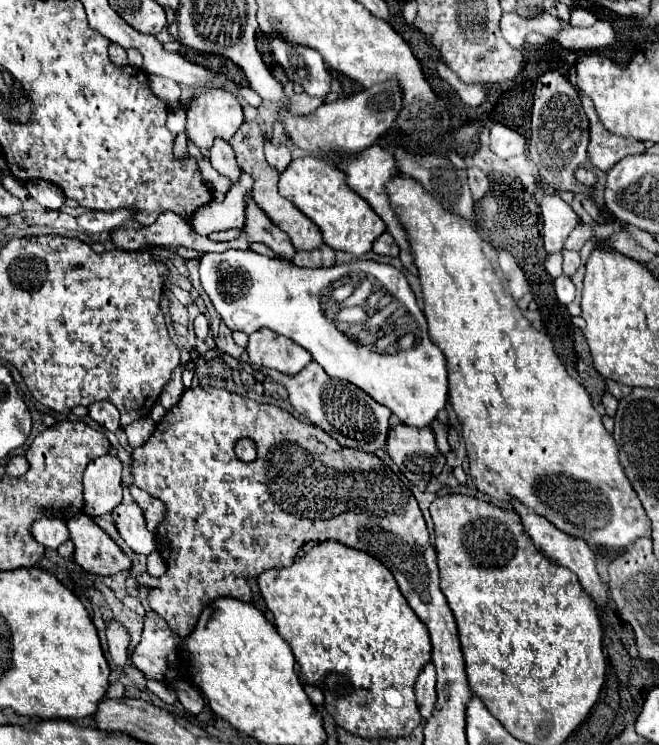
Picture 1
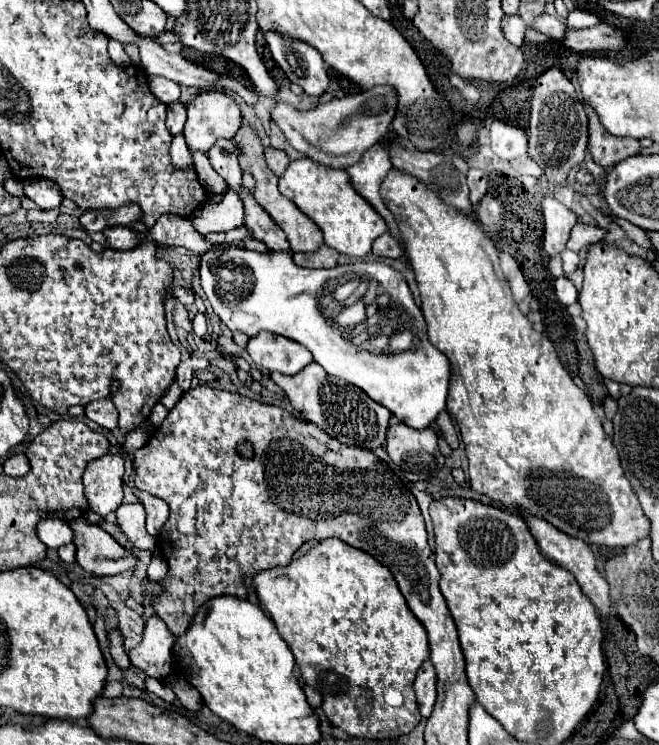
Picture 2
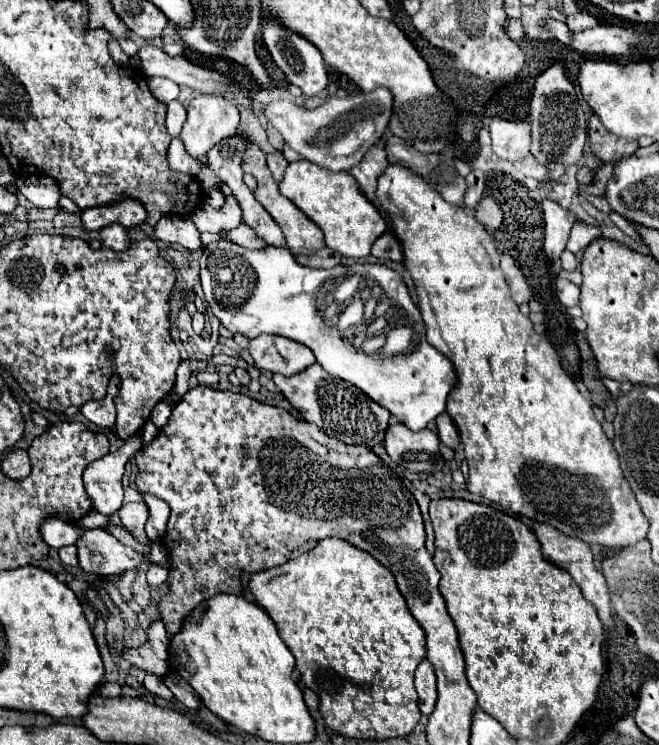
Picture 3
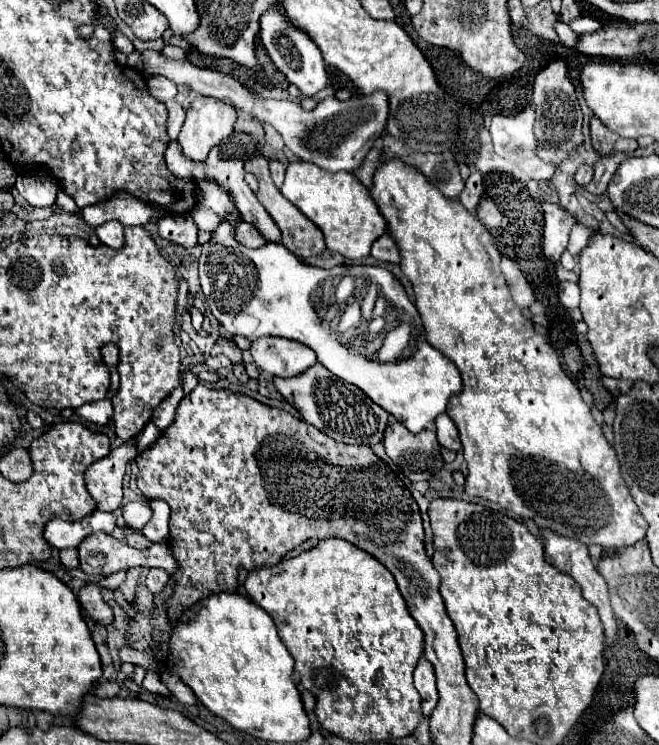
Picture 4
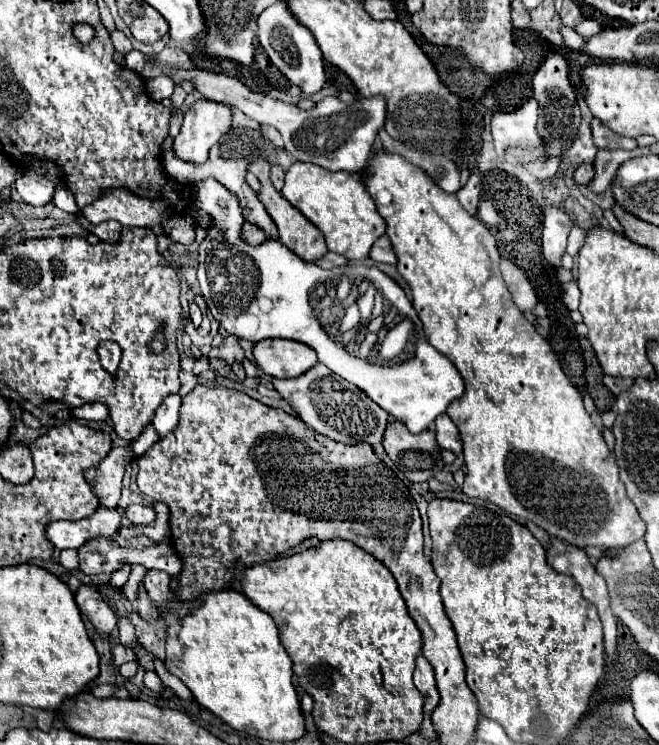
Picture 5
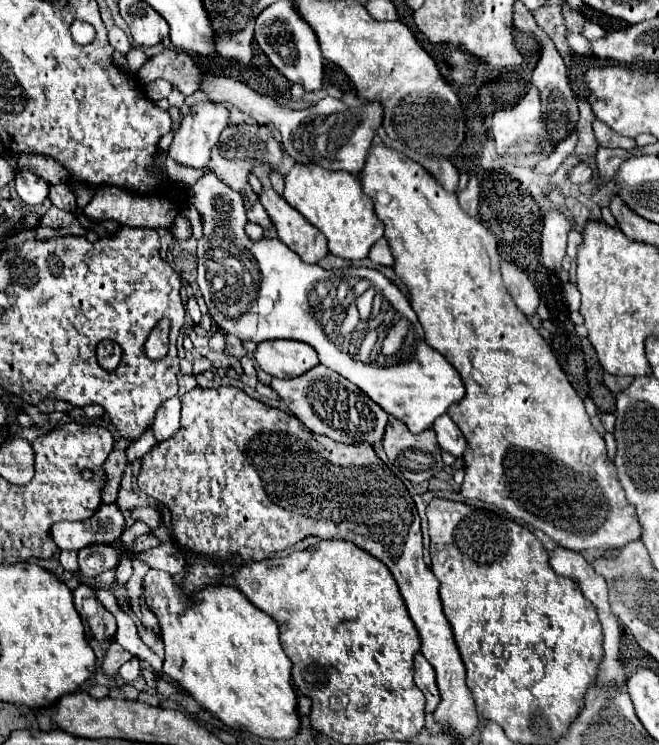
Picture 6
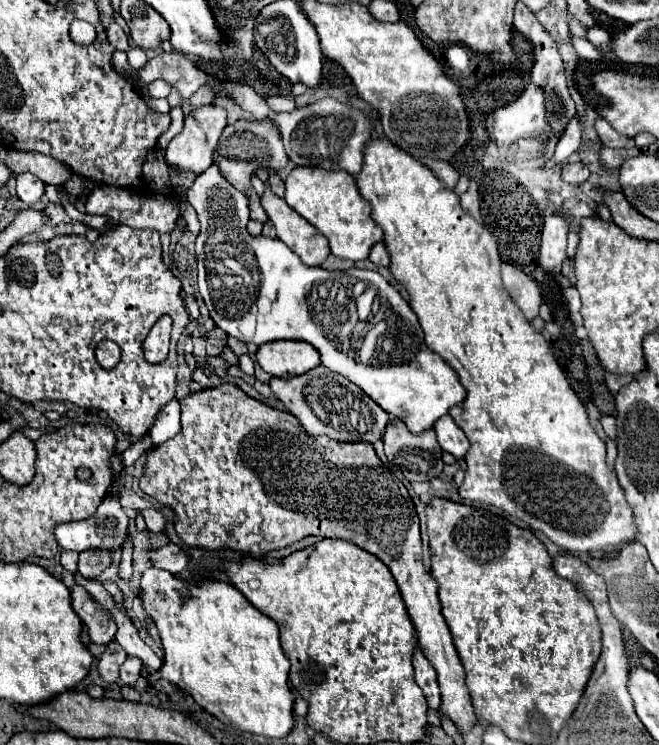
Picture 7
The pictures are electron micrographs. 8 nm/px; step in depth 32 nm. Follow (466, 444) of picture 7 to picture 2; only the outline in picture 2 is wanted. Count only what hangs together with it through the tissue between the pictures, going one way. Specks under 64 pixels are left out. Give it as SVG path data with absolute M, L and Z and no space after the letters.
M440 412L440 414L438 414L438 418L436 418L436 424L438 424L438 428L440 428L442 438L450 444L450 448L458 448L460 440L458 440L456 428L454 428L454 424L452 424L452 420L450 420L448 412Z

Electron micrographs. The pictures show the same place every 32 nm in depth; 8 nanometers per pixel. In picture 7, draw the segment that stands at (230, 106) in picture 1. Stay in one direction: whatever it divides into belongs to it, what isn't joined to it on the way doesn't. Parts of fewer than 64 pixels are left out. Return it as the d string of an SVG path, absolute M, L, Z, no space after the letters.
M202 106L198 110L194 110L190 116L186 116L184 122L184 130L172 138L172 142L166 148L166 164L174 170L186 170L186 172L194 172L200 174L204 172L208 166L212 166L214 158L214 148L220 140L220 134L226 126L226 110L216 108L216 106Z

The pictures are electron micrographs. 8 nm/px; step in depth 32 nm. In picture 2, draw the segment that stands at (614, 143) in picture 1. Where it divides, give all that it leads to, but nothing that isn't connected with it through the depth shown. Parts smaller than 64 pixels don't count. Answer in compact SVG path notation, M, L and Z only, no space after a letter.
M588 106L586 108L588 112L588 118L590 118L590 124L588 124L588 132L590 132L590 142L588 142L588 150L592 154L592 158L608 168L608 166L614 166L618 164L620 160L624 160L626 156L634 156L638 154L640 150L640 142L634 140L634 138L618 138L618 136L612 136L610 132L606 132L606 128L600 124L596 112Z

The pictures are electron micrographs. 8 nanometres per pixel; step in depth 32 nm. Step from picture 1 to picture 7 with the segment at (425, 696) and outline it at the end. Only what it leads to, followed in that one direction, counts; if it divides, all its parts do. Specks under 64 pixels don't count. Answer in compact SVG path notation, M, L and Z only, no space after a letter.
M420 646L414 650L412 664L414 664L414 670L416 670L416 682L422 688L424 696L428 700L428 706L438 710L442 700L440 700L440 688L438 688L438 682L436 682L436 670L430 664L430 660L424 656Z

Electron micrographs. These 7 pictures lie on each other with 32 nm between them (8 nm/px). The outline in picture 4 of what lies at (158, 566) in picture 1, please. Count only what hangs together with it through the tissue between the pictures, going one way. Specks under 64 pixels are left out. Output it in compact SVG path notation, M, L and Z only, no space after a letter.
M150 569L146 576L146 586L148 586L148 590L154 594L154 596L158 596L162 590L164 590L164 586L168 584L168 574L164 572L162 569Z

